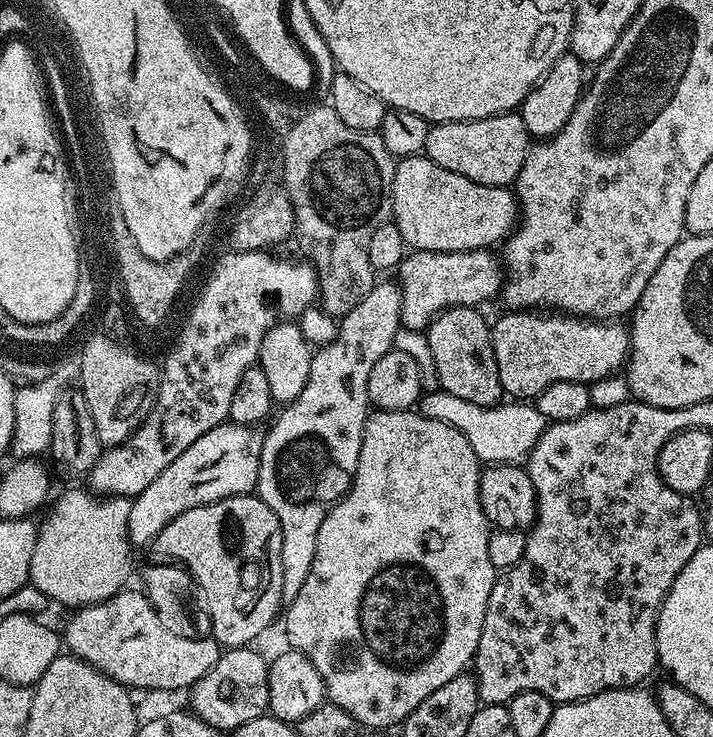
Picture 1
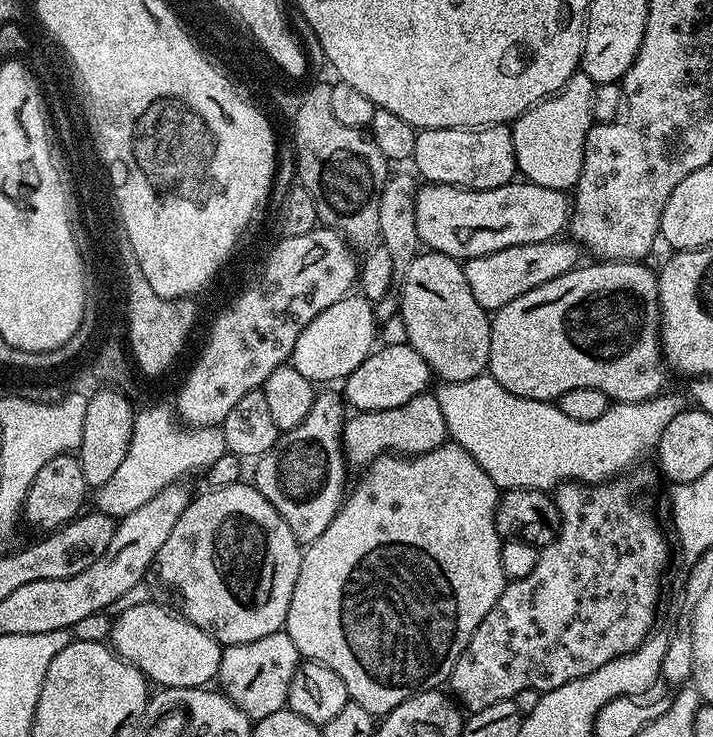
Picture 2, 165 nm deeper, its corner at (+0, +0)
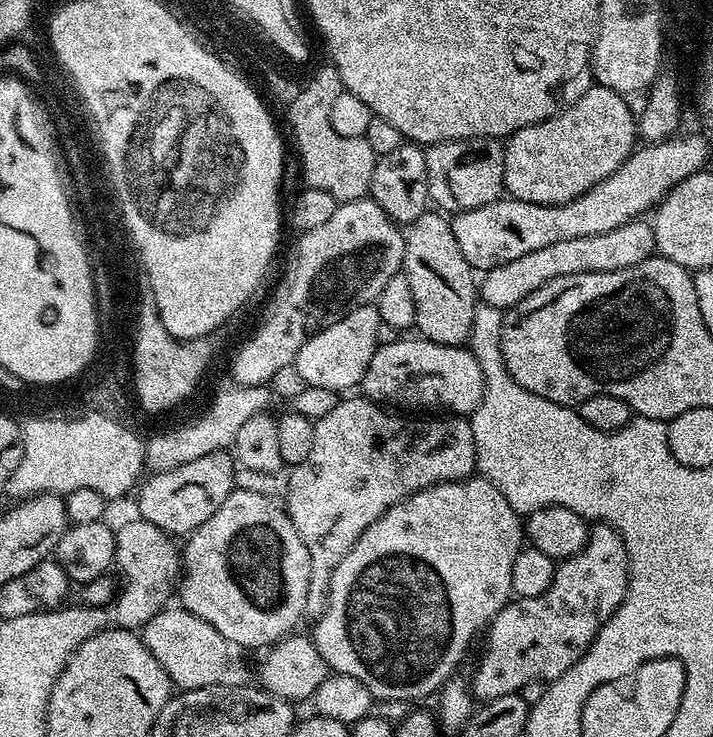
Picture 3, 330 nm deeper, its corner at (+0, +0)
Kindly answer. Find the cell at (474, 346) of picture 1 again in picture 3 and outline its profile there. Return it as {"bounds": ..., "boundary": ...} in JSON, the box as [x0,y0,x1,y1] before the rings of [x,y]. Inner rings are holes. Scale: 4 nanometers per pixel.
{"bounds":[402,210,478,345],"boundary":[[[429,210],[407,225],[402,271],[414,293],[415,331],[436,344],[467,345],[478,303],[478,276],[458,250],[458,241],[454,239],[452,222],[447,215]]]}

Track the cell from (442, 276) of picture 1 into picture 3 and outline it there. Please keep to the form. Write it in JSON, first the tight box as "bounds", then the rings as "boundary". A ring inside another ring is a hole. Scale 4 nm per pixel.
{"bounds":[478,218,656,310],"boundary":[[[637,218],[614,230],[606,230],[606,234],[586,234],[586,238],[566,238],[566,242],[553,242],[550,246],[542,246],[542,250],[530,250],[530,254],[522,254],[522,258],[514,258],[514,262],[506,262],[502,266],[489,268],[479,281],[478,296],[485,304],[507,310],[513,308],[518,302],[522,302],[522,298],[534,294],[534,290],[546,286],[546,282],[554,282],[554,278],[566,278],[566,274],[594,274],[626,270],[630,266],[638,266],[638,262],[649,260],[655,252],[656,239],[651,223],[647,219]]]}

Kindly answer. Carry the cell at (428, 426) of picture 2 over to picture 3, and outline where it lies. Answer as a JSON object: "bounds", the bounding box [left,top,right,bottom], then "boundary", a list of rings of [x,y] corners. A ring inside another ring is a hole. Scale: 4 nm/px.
{"bounds":[282,394,476,618],"boundary":[[[363,394],[349,400],[337,399],[334,410],[321,420],[315,421],[314,446],[306,462],[295,465],[288,476],[288,493],[282,499],[306,554],[310,554],[312,577],[310,590],[306,594],[306,613],[312,618],[319,617],[328,601],[328,579],[334,574],[338,562],[350,554],[354,542],[390,506],[402,502],[418,490],[429,488],[451,480],[466,480],[476,472],[476,447],[471,419],[455,414],[437,415],[437,420],[407,420],[407,415],[397,414],[387,407],[375,404]]]}

